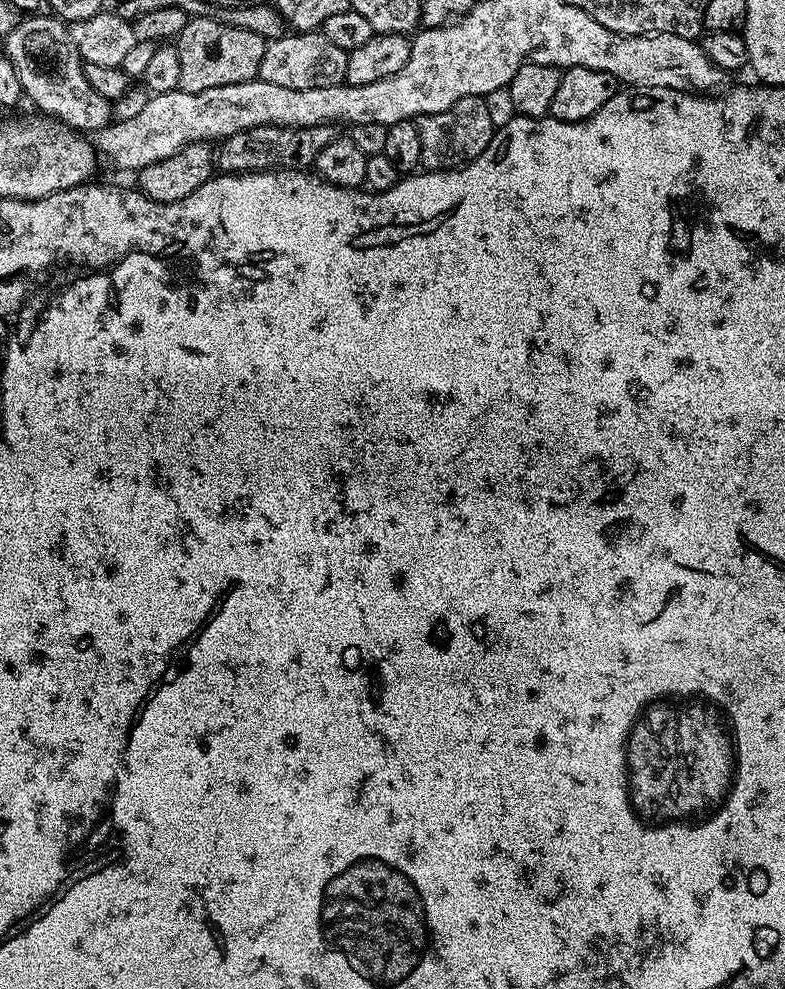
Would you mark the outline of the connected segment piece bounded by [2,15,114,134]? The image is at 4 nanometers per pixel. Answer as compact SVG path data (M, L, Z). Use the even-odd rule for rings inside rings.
M29 15L27 18L21 19L16 28L10 30L8 36L3 37L4 48L2 48L2 52L14 66L24 96L27 99L32 99L40 107L39 111L43 115L59 120L61 124L77 133L95 134L99 128L113 123L112 104L106 98L102 98L102 94L98 94L98 90L94 90L94 86L90 86L78 54L78 46L74 46L68 30L69 25L55 15Z

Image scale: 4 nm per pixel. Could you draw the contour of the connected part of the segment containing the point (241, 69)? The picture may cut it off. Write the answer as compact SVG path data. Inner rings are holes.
M193 16L174 41L181 67L179 91L201 92L214 90L214 86L230 86L238 82L257 79L262 66L265 39L251 30L238 30L226 26L209 16Z

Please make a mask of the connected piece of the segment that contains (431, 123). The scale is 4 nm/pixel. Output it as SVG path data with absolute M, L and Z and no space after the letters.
M483 96L458 98L458 102L450 106L450 110L438 110L438 114L419 117L415 125L418 138L422 138L420 168L430 172L463 168L474 158L478 158L482 150L486 150L494 131Z

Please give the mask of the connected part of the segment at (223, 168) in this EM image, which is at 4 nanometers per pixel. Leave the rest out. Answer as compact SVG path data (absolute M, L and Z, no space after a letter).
M277 124L254 126L219 141L214 164L221 173L263 172L265 170L308 170L315 165L316 155L323 150L320 128L279 128Z

